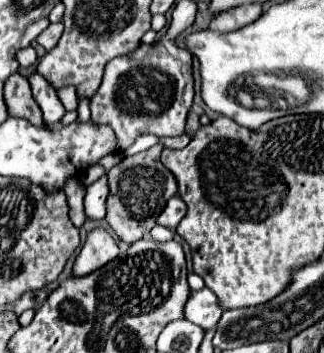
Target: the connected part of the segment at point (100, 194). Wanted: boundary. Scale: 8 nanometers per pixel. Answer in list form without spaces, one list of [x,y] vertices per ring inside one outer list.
[[[101,177],[93,185],[87,187],[85,195],[85,215],[91,221],[101,221],[105,217],[105,199],[109,195],[107,187],[107,177]]]

